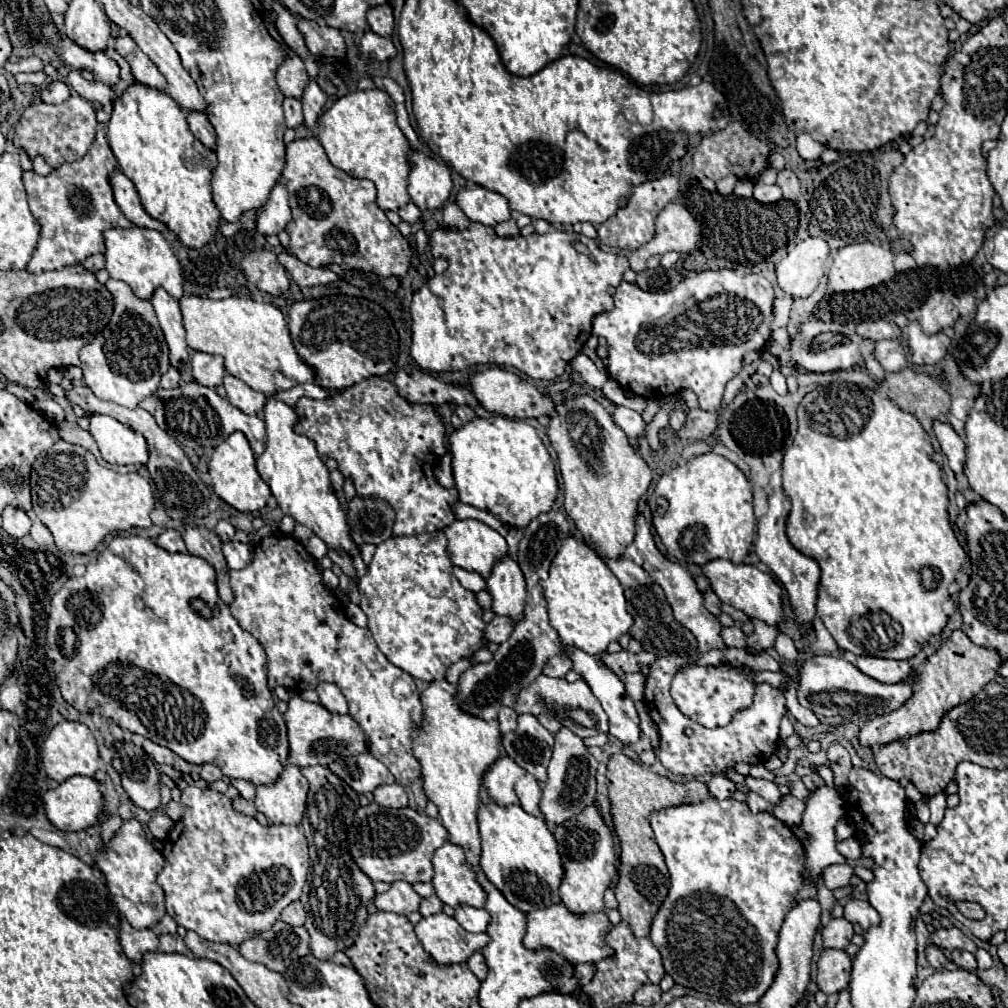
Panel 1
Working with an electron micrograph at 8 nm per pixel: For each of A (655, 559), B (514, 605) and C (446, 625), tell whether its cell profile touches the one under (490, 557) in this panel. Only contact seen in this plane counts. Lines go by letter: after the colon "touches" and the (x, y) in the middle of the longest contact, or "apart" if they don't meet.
A: apart
B: touches (495, 563)
C: touches (446, 548)

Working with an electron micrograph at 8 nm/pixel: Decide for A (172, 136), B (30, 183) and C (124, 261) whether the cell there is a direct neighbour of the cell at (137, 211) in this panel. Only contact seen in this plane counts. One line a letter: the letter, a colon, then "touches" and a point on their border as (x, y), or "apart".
A: touches (140, 200)
B: touches (114, 198)
C: touches (149, 228)

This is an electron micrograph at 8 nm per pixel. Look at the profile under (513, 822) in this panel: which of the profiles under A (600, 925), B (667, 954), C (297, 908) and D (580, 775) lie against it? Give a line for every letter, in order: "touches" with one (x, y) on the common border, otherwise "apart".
A: touches (543, 907)
B: apart
C: apart
D: touches (546, 823)

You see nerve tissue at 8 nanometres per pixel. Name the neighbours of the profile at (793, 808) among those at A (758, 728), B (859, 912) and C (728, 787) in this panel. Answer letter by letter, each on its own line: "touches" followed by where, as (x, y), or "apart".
A: apart
B: apart
C: apart

